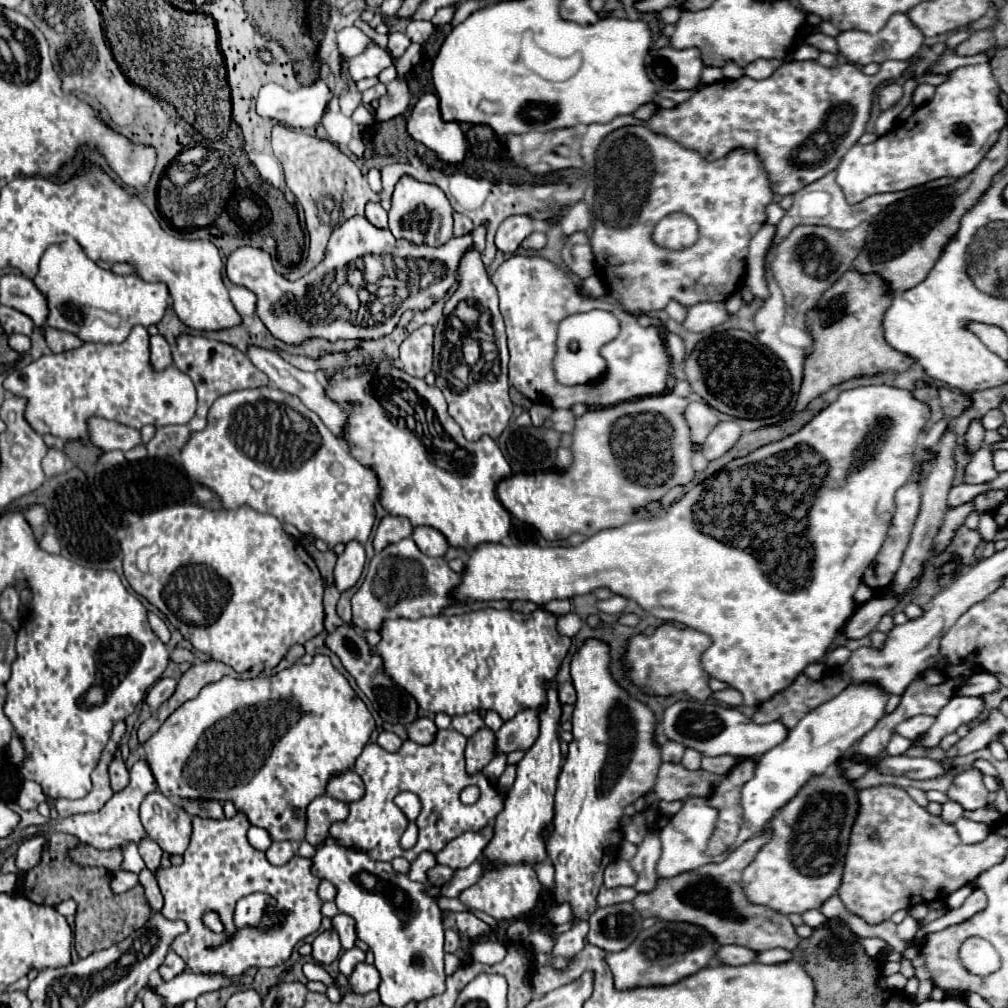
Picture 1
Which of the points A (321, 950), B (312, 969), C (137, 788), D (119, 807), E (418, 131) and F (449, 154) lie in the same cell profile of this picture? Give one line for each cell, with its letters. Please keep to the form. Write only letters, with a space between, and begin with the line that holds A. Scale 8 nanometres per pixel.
A
B
C D
E F

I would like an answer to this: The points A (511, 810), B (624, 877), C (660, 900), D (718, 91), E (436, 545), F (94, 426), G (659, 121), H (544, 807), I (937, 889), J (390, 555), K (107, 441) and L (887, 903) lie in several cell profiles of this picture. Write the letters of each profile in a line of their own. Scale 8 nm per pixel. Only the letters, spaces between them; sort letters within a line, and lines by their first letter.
A H
B
C
D G
E
F K
I L
J

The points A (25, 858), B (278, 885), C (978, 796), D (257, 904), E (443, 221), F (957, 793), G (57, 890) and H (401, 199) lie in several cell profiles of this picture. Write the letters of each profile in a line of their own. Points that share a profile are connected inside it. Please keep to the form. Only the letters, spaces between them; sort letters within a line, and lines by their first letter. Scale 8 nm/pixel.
A
B
C F
D
E H
G

